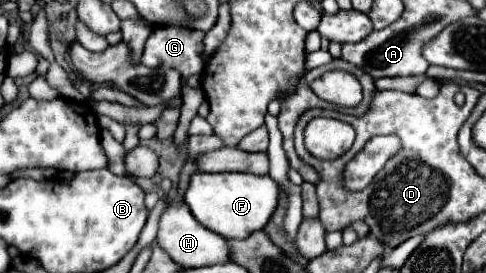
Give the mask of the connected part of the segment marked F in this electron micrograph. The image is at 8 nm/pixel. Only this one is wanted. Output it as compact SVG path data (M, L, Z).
M197 172L191 178L189 190L185 194L185 202L191 214L209 230L221 234L227 240L249 238L249 234L263 230L271 220L277 204L279 204L279 184L269 176L257 174L241 174L241 172L225 172L225 174L207 174Z

